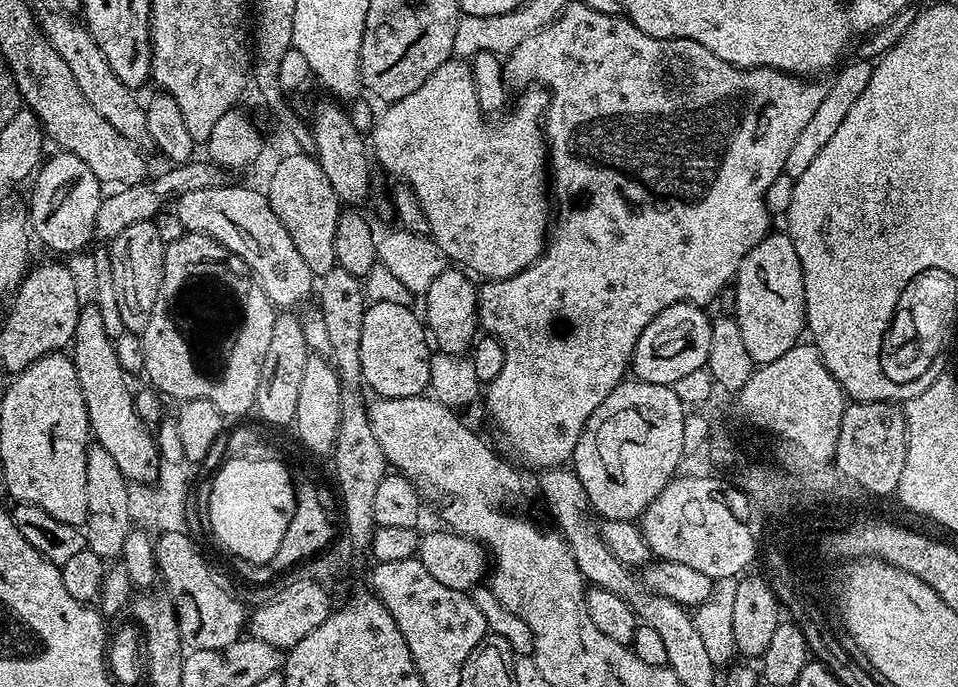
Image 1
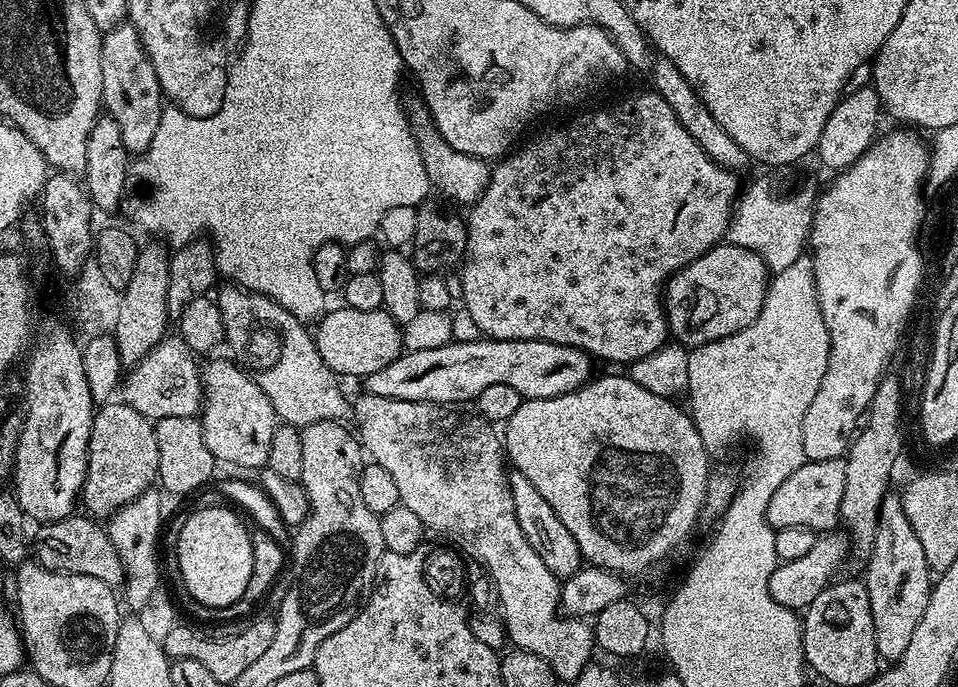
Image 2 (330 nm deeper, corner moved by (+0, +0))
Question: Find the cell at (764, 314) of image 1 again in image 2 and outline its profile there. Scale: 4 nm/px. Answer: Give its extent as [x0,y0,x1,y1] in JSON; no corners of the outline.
[662,242,770,350]

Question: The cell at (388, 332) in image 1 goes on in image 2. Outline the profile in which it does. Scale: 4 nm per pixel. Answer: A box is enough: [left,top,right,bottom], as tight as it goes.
[314,306,402,378]

